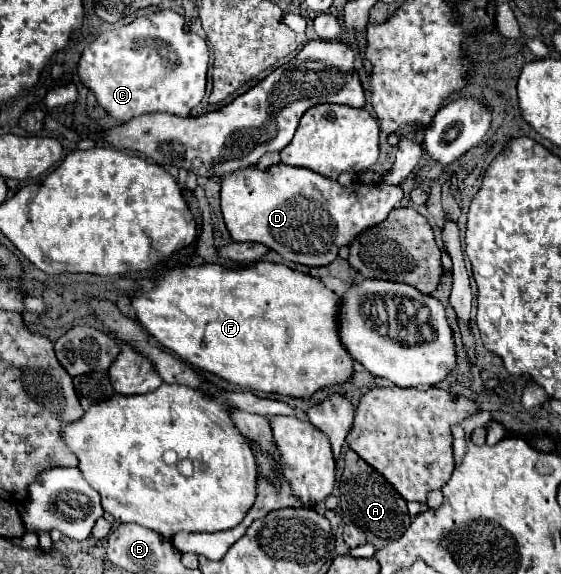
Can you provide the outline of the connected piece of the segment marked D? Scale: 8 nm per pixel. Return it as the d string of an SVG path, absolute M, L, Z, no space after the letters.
M283 163L267 171L241 169L223 177L221 183L221 211L233 241L261 243L283 259L309 267L323 267L335 261L343 245L387 219L401 201L401 187L385 183L341 187L337 181L311 169L287 167Z

